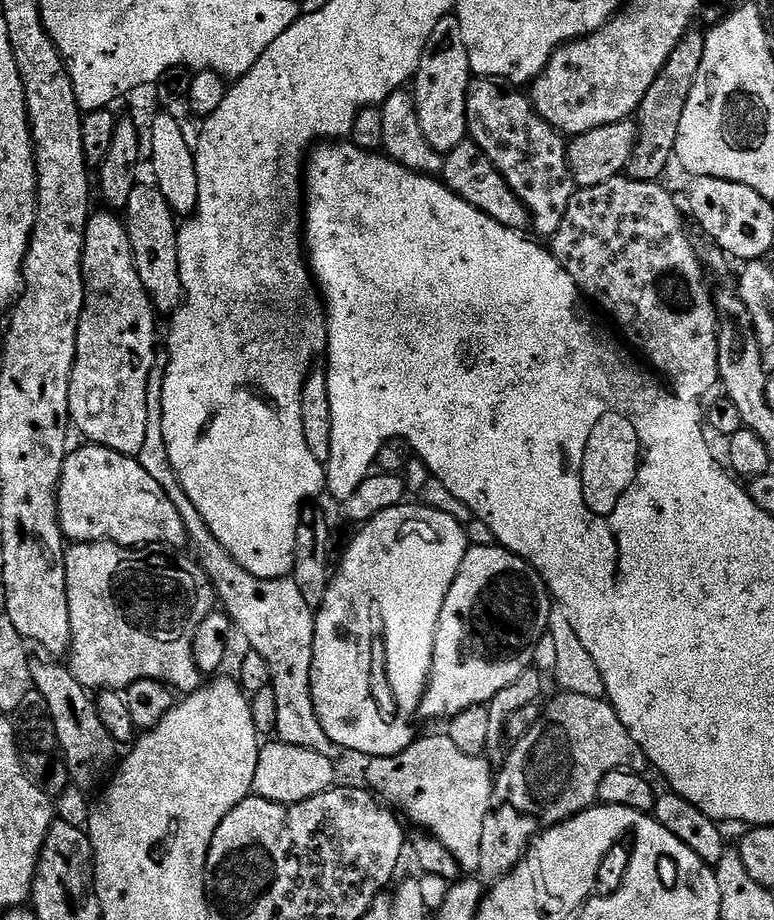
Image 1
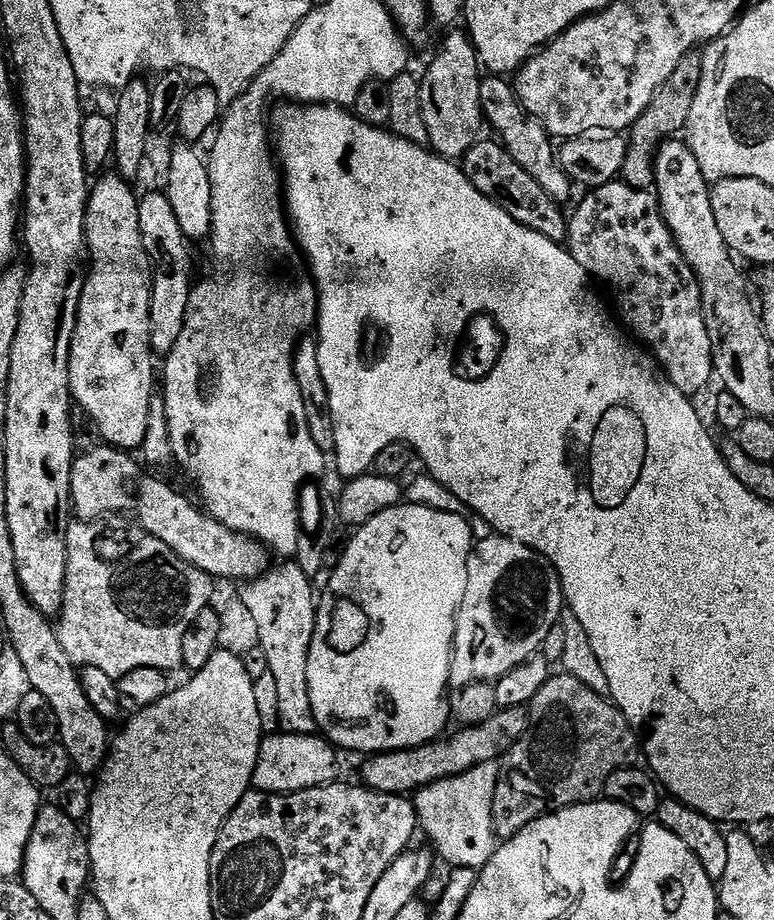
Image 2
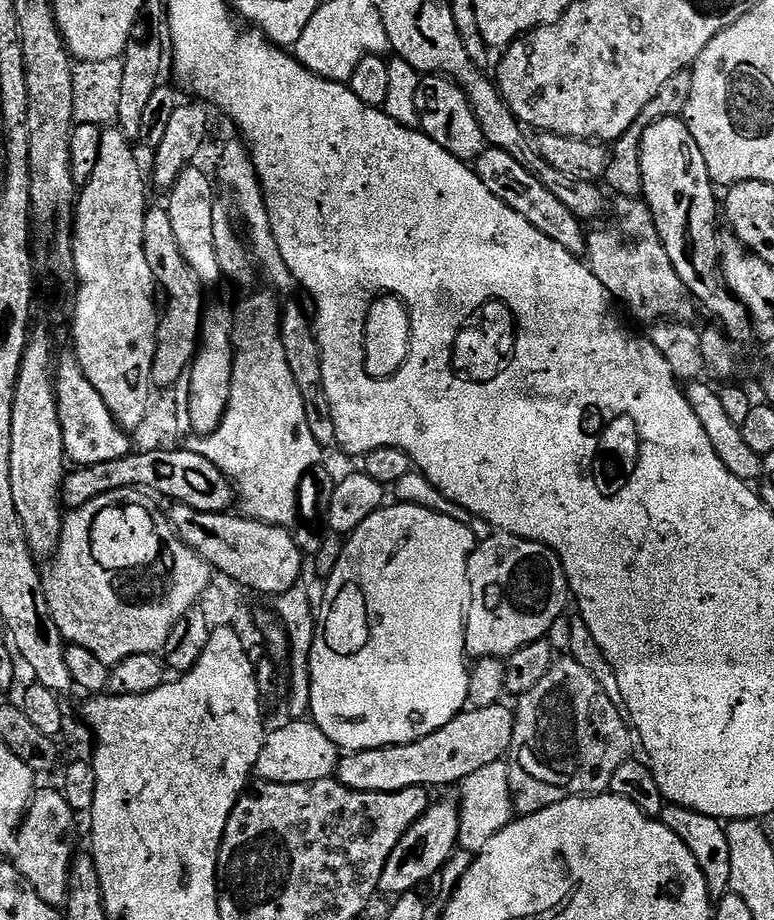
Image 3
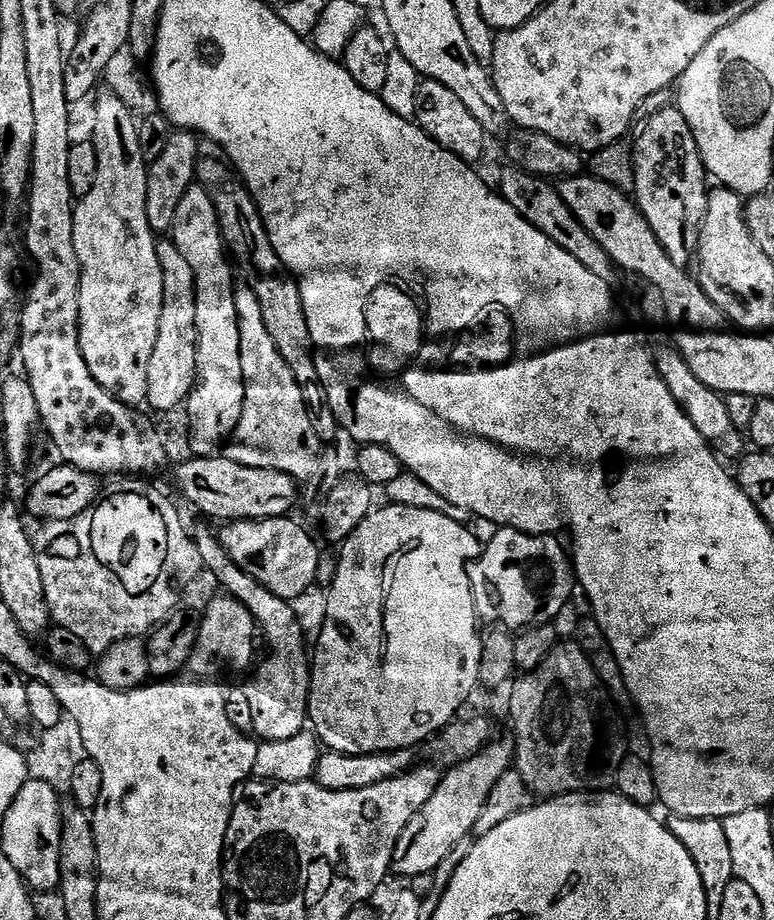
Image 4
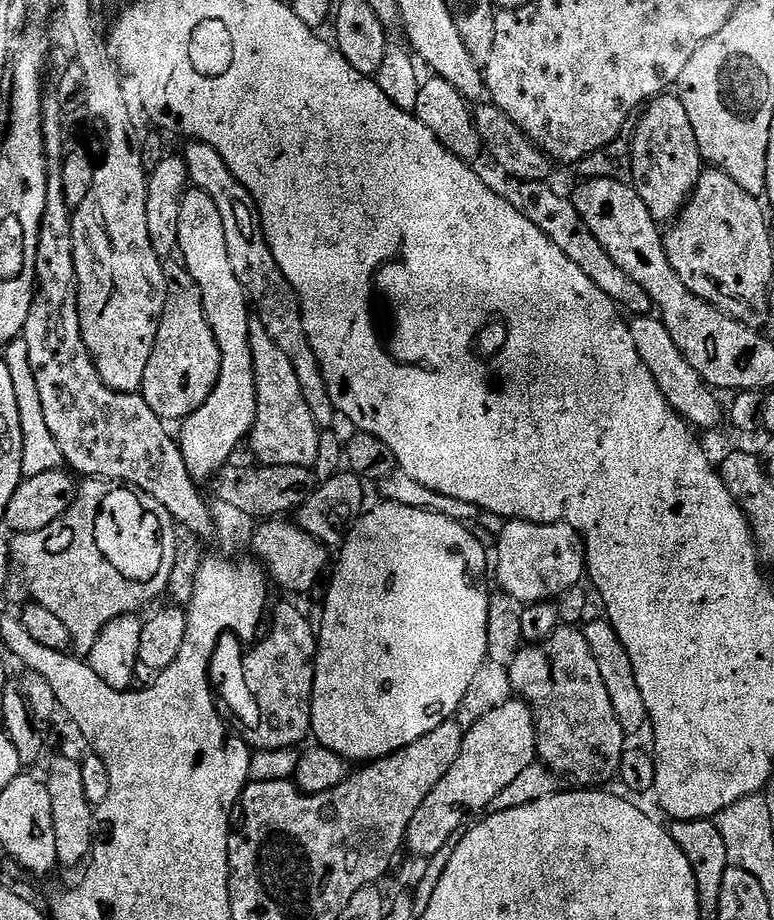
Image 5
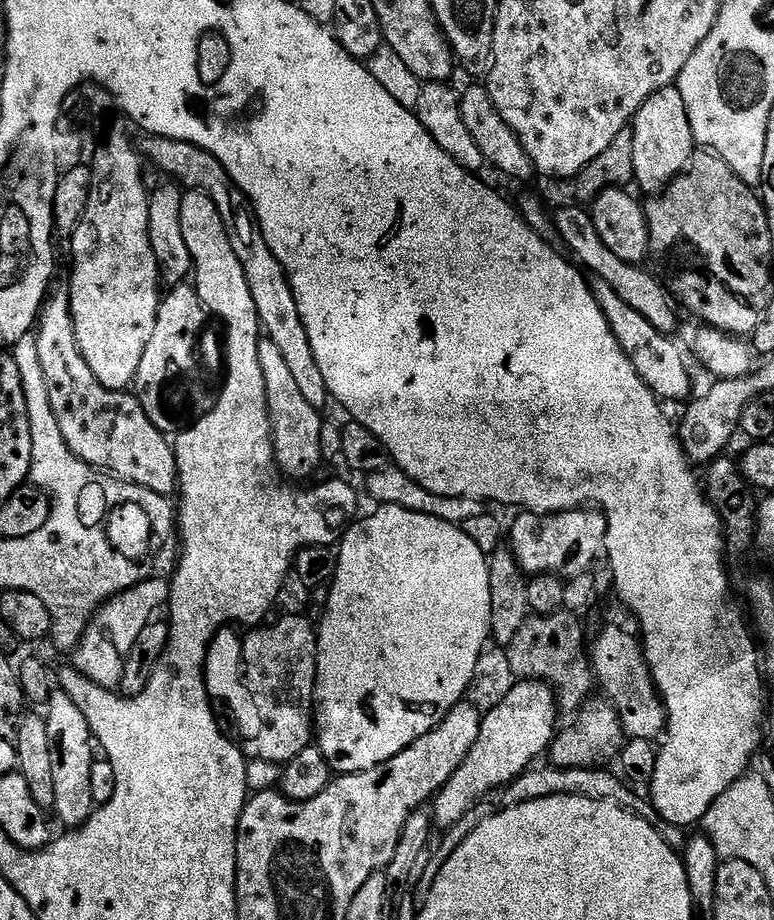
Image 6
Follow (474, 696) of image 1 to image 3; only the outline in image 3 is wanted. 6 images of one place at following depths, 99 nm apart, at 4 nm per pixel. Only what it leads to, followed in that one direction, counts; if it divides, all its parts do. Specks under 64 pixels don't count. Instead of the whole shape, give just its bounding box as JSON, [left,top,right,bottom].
[464,532,570,658]

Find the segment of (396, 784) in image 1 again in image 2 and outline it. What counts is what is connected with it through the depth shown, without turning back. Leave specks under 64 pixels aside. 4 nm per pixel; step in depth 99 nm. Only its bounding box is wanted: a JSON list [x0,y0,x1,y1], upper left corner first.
[414,761,500,870]

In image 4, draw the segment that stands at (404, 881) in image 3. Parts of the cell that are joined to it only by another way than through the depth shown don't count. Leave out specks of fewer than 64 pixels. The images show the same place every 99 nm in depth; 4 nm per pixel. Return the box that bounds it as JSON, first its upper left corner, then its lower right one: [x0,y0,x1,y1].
[391,739,514,877]

